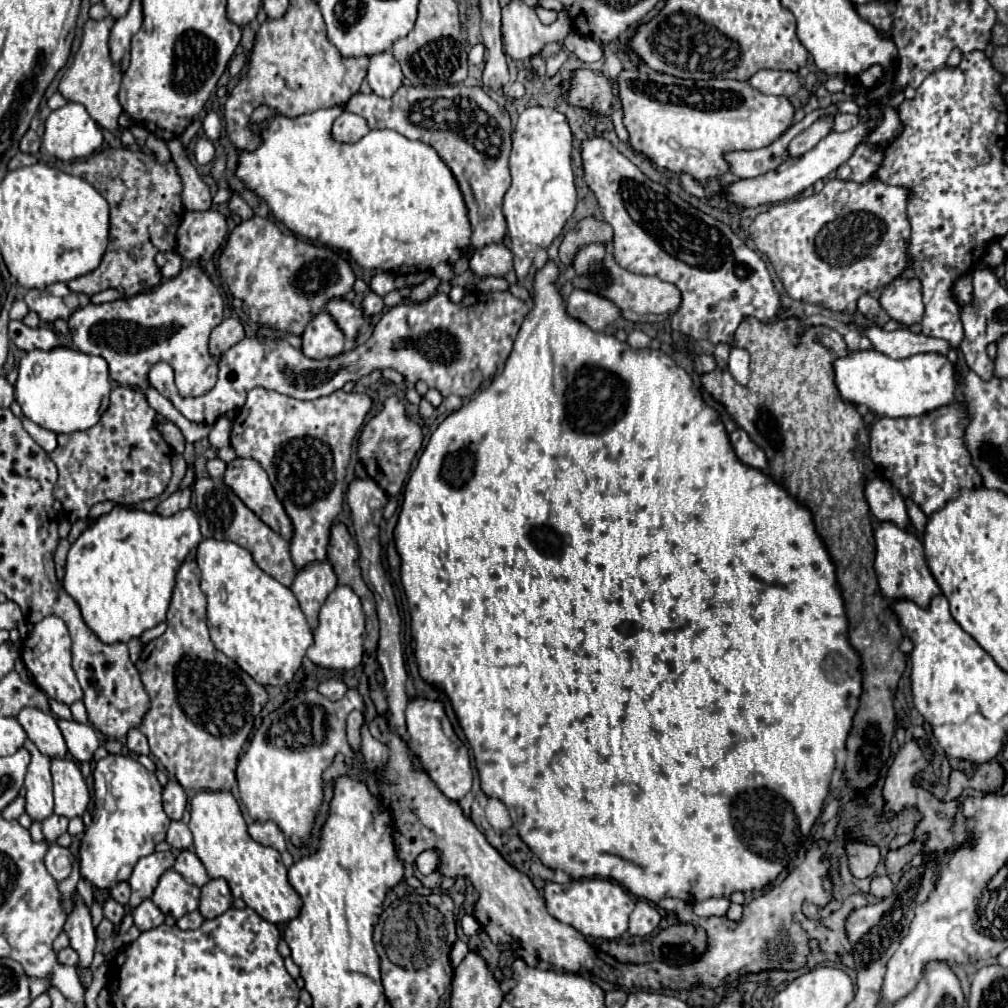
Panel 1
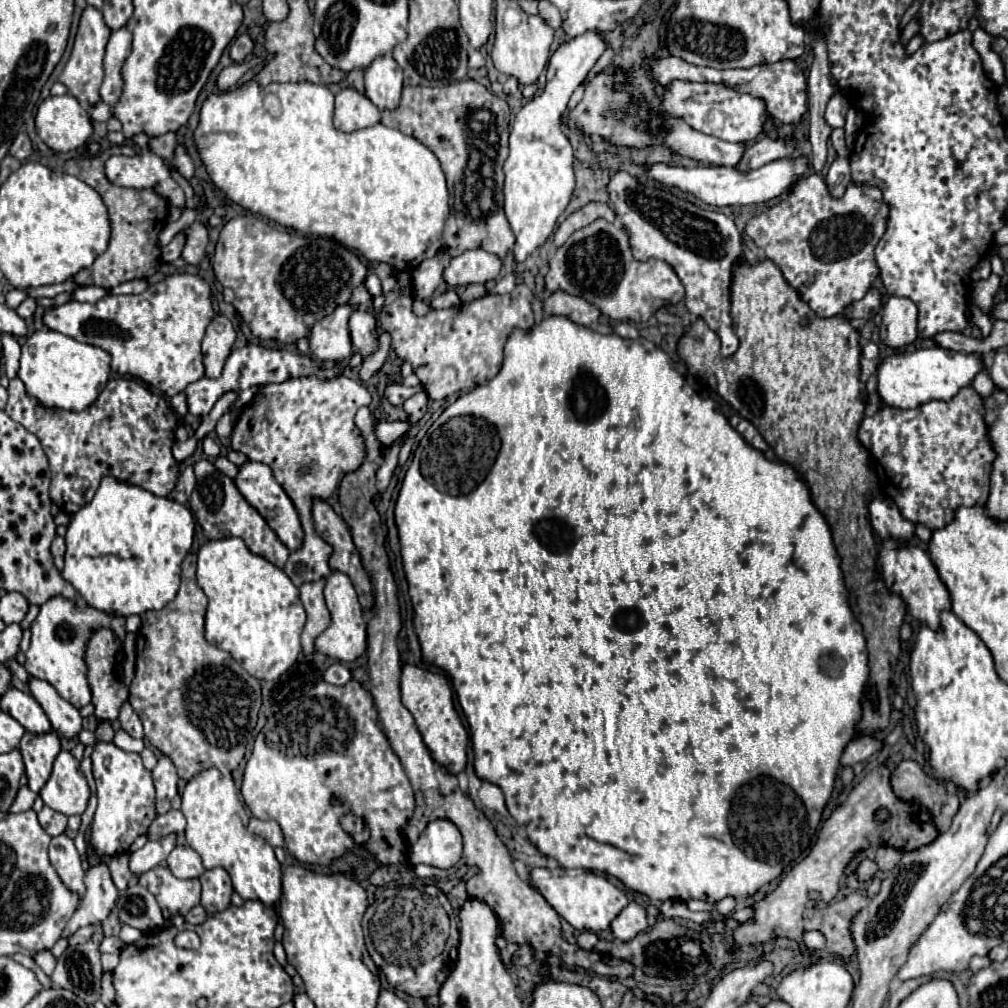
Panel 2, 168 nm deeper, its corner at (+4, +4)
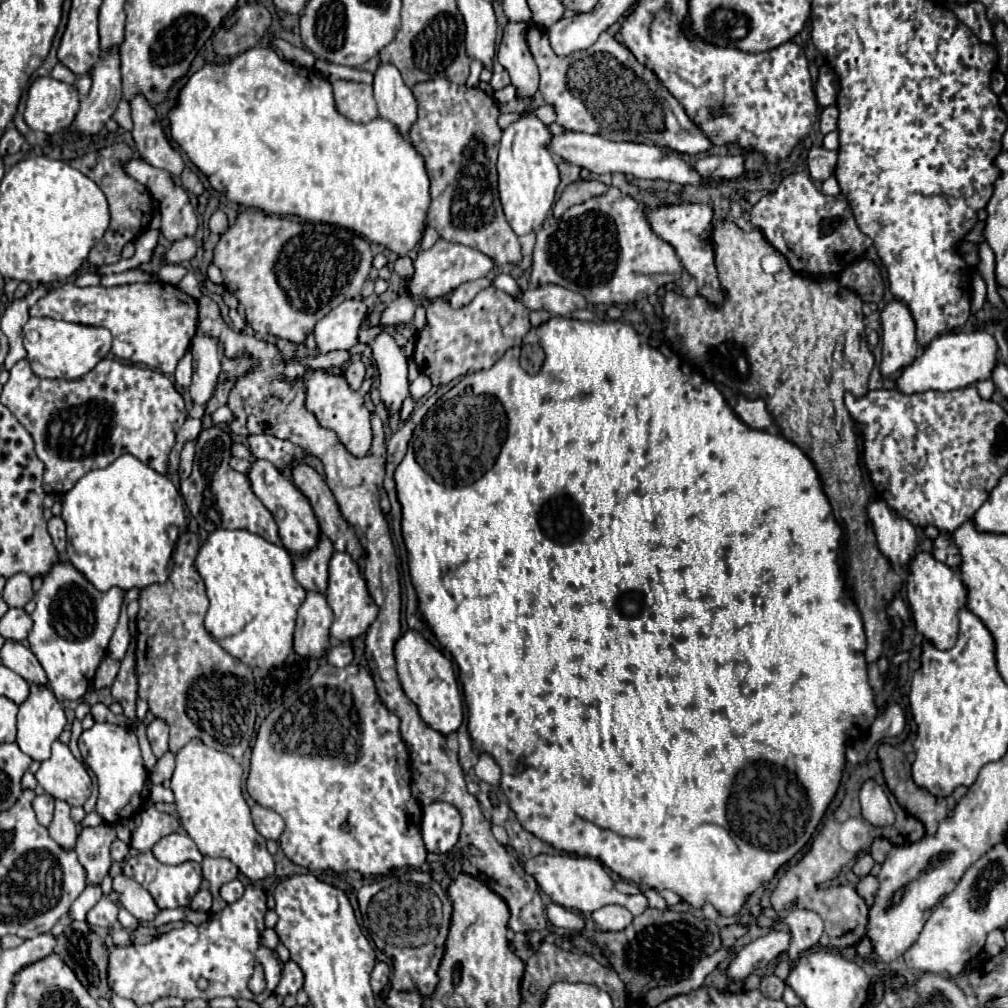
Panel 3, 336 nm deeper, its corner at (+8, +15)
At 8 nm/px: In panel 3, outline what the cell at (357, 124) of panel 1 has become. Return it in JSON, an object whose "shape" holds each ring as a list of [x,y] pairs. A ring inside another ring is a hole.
{"shape":[[[337,80],[333,82],[333,94],[339,112],[349,120],[357,124],[367,124],[377,118],[377,104],[371,92],[371,84]]]}

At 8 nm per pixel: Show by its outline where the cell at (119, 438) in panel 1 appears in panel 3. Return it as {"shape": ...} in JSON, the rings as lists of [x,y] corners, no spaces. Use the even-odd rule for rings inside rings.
{"shape":[[[113,358],[101,360],[87,376],[79,380],[39,380],[31,372],[29,360],[21,360],[9,372],[9,382],[3,386],[1,404],[27,428],[35,442],[35,454],[45,464],[43,490],[47,494],[65,494],[91,468],[105,468],[121,454],[133,454],[159,474],[167,472],[167,458],[175,446],[177,430],[183,426],[187,412],[183,396],[177,392],[171,378],[159,370],[125,364]]]}

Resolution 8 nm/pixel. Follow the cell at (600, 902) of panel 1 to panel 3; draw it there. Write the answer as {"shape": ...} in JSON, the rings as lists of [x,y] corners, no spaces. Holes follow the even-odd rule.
{"shape":[[[557,852],[554,854],[539,854],[525,862],[525,870],[537,880],[539,888],[557,904],[565,908],[573,908],[583,914],[591,914],[607,904],[625,906],[633,916],[641,914],[648,907],[648,901],[643,894],[621,894],[615,890],[611,876],[605,872],[603,864],[595,858],[581,858],[574,854]]]}

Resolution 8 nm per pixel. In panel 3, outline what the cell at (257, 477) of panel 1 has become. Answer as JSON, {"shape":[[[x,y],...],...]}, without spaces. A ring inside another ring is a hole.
{"shape":[[[255,460],[251,470],[249,470],[249,480],[251,480],[251,488],[255,492],[255,496],[269,508],[269,512],[273,514],[277,526],[279,526],[279,538],[281,544],[295,556],[303,556],[307,554],[311,548],[315,548],[315,544],[319,542],[321,532],[317,530],[317,518],[315,512],[307,500],[307,496],[303,496],[303,492],[299,492],[299,488],[295,488],[295,484],[285,478],[271,462],[267,460]]]}

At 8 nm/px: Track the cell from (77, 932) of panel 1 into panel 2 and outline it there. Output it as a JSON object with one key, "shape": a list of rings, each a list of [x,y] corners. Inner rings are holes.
{"shape":[[[65,835],[53,837],[51,845],[49,845],[49,859],[51,859],[51,865],[55,867],[57,875],[65,883],[65,887],[75,891],[79,895],[79,901],[81,901],[83,891],[85,891],[85,887],[83,887],[85,871],[83,871],[79,853],[73,845],[73,839],[69,839]]]}

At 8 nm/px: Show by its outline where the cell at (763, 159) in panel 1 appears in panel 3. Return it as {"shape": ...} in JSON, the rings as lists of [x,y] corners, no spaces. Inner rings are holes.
{"shape":[[[539,26],[527,28],[527,46],[539,66],[539,74],[541,74],[539,92],[543,100],[555,108],[557,124],[563,126],[565,130],[581,130],[589,134],[595,132],[613,142],[629,140],[629,142],[641,142],[641,144],[655,144],[659,148],[669,148],[673,152],[689,154],[689,156],[707,152],[713,146],[709,138],[697,126],[693,126],[683,106],[671,96],[671,92],[661,84],[661,80],[649,68],[639,64],[635,56],[629,52],[629,48],[619,44],[609,32],[601,32],[599,40],[591,48],[583,52],[575,52],[575,56],[571,58],[555,56],[555,52],[549,46],[545,28],[539,28]]]}

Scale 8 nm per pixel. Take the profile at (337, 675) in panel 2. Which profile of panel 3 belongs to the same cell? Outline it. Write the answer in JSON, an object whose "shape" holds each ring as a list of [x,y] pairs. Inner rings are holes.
{"shape":[[[339,644],[339,646],[335,646],[327,652],[327,662],[337,666],[337,668],[343,668],[343,666],[351,664],[351,660],[353,660],[351,644]]]}

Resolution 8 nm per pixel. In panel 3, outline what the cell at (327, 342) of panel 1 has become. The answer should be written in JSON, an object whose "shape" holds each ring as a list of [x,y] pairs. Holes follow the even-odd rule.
{"shape":[[[351,298],[333,308],[323,320],[315,326],[317,350],[321,354],[333,350],[349,350],[357,344],[359,330],[367,318],[369,310],[361,298]]]}

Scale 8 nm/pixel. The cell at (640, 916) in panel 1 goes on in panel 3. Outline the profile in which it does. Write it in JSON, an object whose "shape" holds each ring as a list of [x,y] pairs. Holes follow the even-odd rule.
{"shape":[[[609,904],[609,906],[603,906],[603,908],[595,910],[591,914],[591,918],[595,920],[595,924],[597,924],[599,930],[617,932],[617,930],[623,930],[627,924],[631,924],[633,914],[627,908],[623,908],[623,906]]]}

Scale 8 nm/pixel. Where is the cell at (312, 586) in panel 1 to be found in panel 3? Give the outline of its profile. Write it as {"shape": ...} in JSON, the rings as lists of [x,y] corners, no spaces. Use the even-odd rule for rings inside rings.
{"shape":[[[307,592],[299,608],[295,626],[295,652],[303,658],[321,658],[329,648],[329,628],[333,612],[319,592]]]}

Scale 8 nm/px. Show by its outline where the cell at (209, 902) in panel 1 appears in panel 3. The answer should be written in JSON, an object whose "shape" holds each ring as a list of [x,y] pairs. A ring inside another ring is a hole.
{"shape":[[[209,856],[203,858],[201,866],[203,866],[203,878],[207,880],[207,884],[211,888],[211,894],[213,894],[213,908],[211,908],[211,912],[219,912],[219,910],[223,910],[227,906],[227,902],[219,896],[219,888],[225,882],[235,880],[239,870],[227,858],[209,858]]]}

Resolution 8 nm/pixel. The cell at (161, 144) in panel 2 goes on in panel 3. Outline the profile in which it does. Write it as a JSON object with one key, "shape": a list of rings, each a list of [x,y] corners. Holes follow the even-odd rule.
{"shape":[[[135,96],[129,106],[133,118],[133,140],[137,144],[139,156],[153,168],[167,170],[173,178],[179,178],[185,168],[183,158],[167,142],[161,124],[157,122],[155,110],[151,108],[151,104],[147,104],[147,98]]]}

